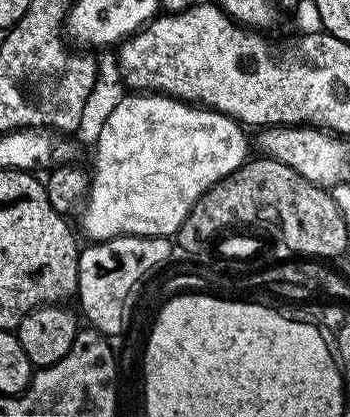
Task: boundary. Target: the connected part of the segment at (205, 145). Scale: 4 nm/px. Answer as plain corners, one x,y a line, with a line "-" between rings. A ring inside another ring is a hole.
129,93
110,109
109,116
101,123
88,194
83,199
80,234
95,243
117,235
176,236
199,197
250,158
245,134
246,128
237,120
207,107
160,93

